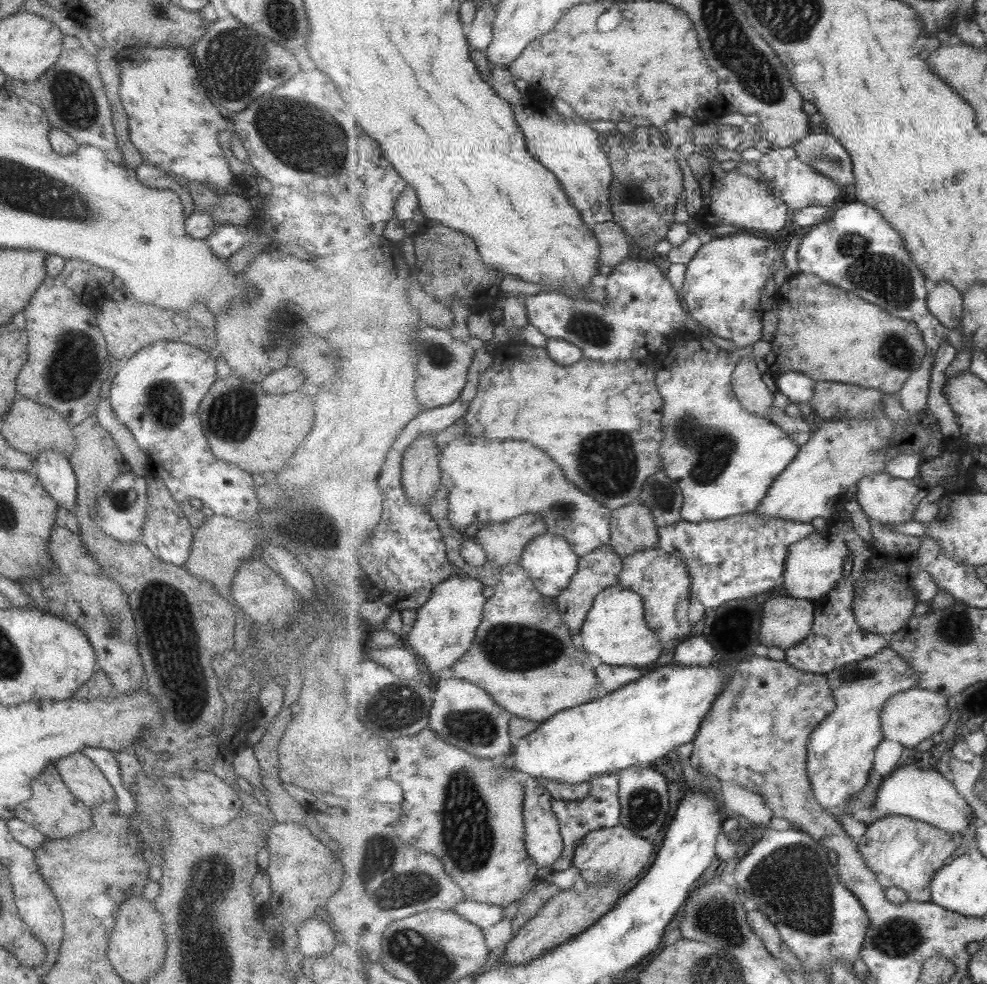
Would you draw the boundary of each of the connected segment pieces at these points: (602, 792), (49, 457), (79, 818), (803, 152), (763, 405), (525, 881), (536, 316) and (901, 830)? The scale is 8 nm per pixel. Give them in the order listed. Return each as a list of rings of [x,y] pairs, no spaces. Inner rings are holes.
[[[617,774],[595,776],[591,783],[591,794],[584,800],[565,801],[552,798],[552,806],[562,828],[565,850],[563,851],[562,858],[559,858],[558,862],[555,863],[552,871],[564,872],[572,867],[577,848],[581,846],[583,839],[585,839],[589,832],[621,825],[622,805],[620,804],[619,795],[620,781]]]
[[[47,449],[37,455],[33,467],[37,480],[56,505],[64,507],[68,512],[74,510],[76,478],[68,458]]]
[[[53,762],[42,771],[41,775],[31,780],[30,788],[33,790],[32,796],[15,806],[14,818],[30,824],[50,839],[62,839],[75,832],[87,830],[91,826],[90,809],[76,800],[61,783]]]
[[[821,128],[819,132],[810,132],[793,148],[805,164],[825,176],[831,176],[843,189],[855,183],[854,160],[850,152],[827,130]]]
[[[755,356],[744,359],[733,375],[733,388],[742,407],[749,412],[759,414],[763,418],[769,418],[769,410],[773,408],[775,396],[772,390],[766,386],[766,382],[762,377]]]
[[[431,727],[424,728],[419,735],[405,736],[388,742],[390,748],[390,758],[393,762],[391,768],[390,779],[399,783],[403,787],[404,800],[402,808],[404,809],[402,818],[395,824],[397,835],[409,845],[417,847],[421,851],[425,851],[443,861],[446,872],[455,880],[455,883],[465,891],[465,896],[469,900],[475,900],[479,903],[489,903],[500,907],[509,908],[513,902],[517,902],[523,898],[525,892],[533,890],[535,882],[538,879],[538,864],[531,858],[526,846],[526,820],[524,819],[524,805],[526,788],[515,778],[515,773],[508,770],[500,758],[498,759],[482,759],[474,756],[438,736]]]
[[[635,255],[627,258],[611,272],[606,294],[608,302],[605,305],[592,301],[574,300],[559,291],[526,297],[530,324],[549,339],[563,339],[577,345],[583,349],[583,356],[589,357],[591,362],[614,363],[649,356],[655,347],[660,346],[663,337],[671,340],[675,336],[675,331],[686,328],[686,320],[690,318],[689,312],[681,305],[679,293],[675,292],[675,288],[671,286],[667,277],[665,278],[661,268]]]
[[[892,815],[879,819],[867,829],[858,841],[858,849],[867,862],[867,867],[877,876],[879,883],[887,888],[902,888],[909,895],[909,900],[929,902],[932,900],[932,881],[946,866],[945,860],[963,844],[963,834],[945,832],[935,825],[908,817]]]

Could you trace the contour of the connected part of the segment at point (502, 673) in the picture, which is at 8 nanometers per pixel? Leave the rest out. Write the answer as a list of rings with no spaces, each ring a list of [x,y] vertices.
[[[519,562],[501,568],[500,581],[495,586],[493,596],[487,599],[483,622],[478,628],[474,646],[450,671],[454,677],[469,680],[485,688],[507,712],[544,723],[557,712],[595,700],[595,684],[600,681],[593,666],[586,664],[585,656],[586,652],[580,647],[559,612],[558,600],[539,592],[532,575]]]

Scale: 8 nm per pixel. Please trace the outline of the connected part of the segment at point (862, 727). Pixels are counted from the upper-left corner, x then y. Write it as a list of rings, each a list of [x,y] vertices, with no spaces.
[[[893,648],[883,649],[873,658],[861,662],[847,664],[829,674],[831,688],[834,689],[835,699],[838,701],[837,710],[833,711],[814,730],[808,748],[808,772],[811,785],[814,786],[814,796],[819,805],[829,812],[842,809],[843,805],[850,802],[869,783],[869,774],[874,770],[875,754],[877,748],[884,742],[883,733],[883,707],[887,701],[900,692],[919,686],[919,676],[913,672],[911,664]]]

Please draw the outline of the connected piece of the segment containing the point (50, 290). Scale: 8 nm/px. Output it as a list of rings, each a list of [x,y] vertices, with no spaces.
[[[66,259],[60,274],[45,276],[22,312],[28,357],[16,378],[16,394],[53,408],[71,426],[94,412],[101,384],[110,371],[106,342],[95,325],[91,308],[82,304],[83,291],[95,283],[107,284],[111,278],[107,270],[86,261]]]

